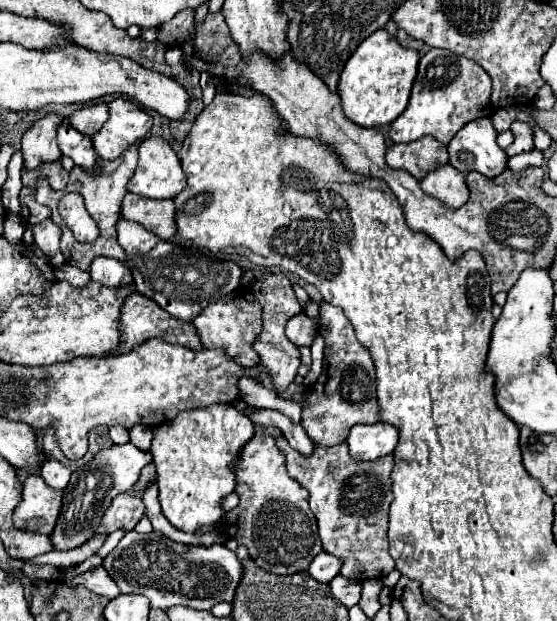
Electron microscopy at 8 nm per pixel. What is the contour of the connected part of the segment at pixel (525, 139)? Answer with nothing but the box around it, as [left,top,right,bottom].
[505,122,533,156]

